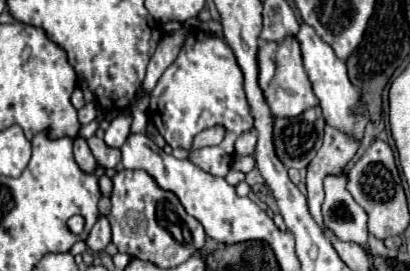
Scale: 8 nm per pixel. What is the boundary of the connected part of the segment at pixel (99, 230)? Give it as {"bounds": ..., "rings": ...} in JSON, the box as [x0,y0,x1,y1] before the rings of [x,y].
{"bounds":[85,217,111,253],"rings":[[[99,217],[97,219],[97,223],[93,225],[93,229],[91,229],[91,233],[89,233],[89,237],[87,237],[85,243],[95,253],[103,251],[111,243],[111,227],[109,227],[107,217]]]}

